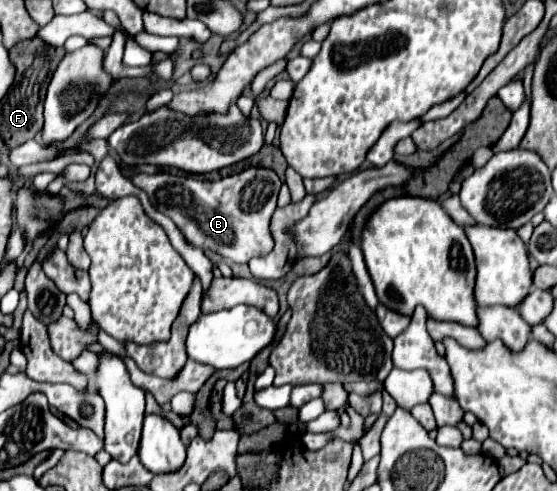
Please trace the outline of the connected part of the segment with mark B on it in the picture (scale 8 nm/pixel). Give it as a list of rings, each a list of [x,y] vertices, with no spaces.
[[[250,167],[218,181],[198,181],[170,173],[142,173],[132,177],[132,183],[144,189],[152,205],[160,213],[170,215],[186,239],[200,249],[212,249],[234,263],[248,263],[252,257],[262,257],[272,251],[268,225],[282,185],[280,177],[272,169]]]

